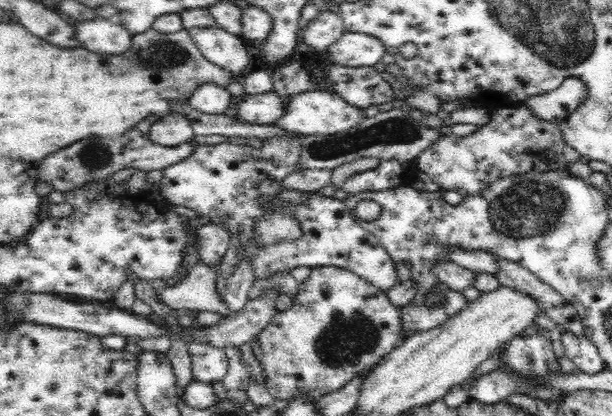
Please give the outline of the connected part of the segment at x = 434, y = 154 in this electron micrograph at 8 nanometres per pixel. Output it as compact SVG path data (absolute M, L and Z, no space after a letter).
M522 103L506 108L498 107L493 112L491 123L477 128L466 137L456 137L452 133L438 137L413 160L413 165L439 185L440 191L456 191L463 198L478 195L480 191L488 189L490 183L496 183L506 177L524 175L530 171L568 171L570 165L581 161L581 156L572 147L564 144L559 134L559 126L556 123L546 123L534 118Z

